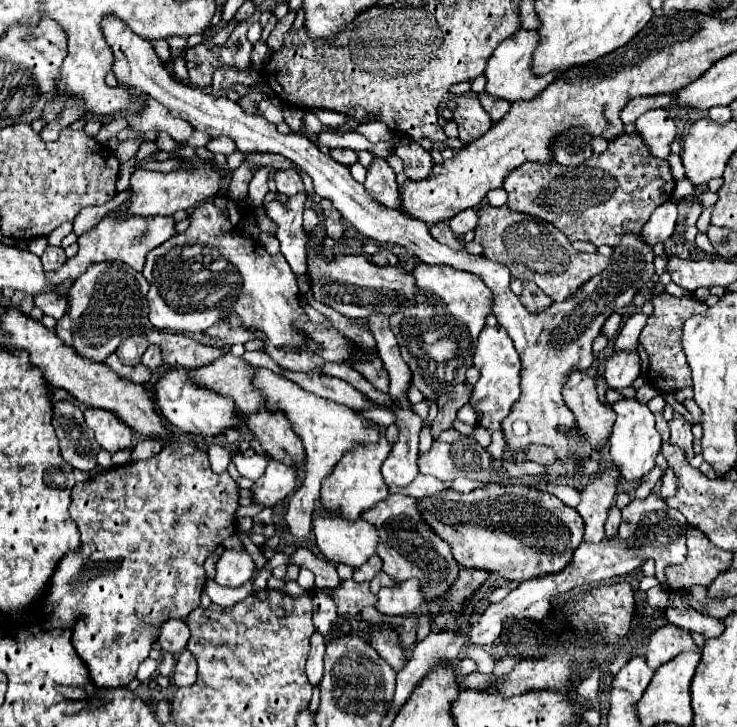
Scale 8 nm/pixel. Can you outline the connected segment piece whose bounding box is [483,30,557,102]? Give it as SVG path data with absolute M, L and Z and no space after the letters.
M517 30L511 38L503 40L495 52L491 54L487 68L485 68L485 94L493 100L507 100L507 102L519 102L519 100L533 100L537 94L541 94L557 76L533 76L531 74L531 54L539 42L539 34L535 30Z

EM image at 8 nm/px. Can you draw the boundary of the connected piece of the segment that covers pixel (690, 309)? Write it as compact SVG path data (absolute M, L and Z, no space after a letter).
M661 292L661 294L653 296L653 306L655 306L655 312L647 318L647 324L639 336L639 342L645 346L645 350L651 358L647 378L649 378L649 384L659 388L661 392L675 392L685 386L691 386L691 368L685 360L683 346L681 346L683 322L697 312L705 312L707 304L699 298L695 298L693 294L689 298L677 298L667 292Z

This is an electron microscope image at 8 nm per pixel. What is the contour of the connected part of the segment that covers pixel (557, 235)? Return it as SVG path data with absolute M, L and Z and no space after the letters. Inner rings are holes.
M487 202L479 208L479 222L475 226L475 242L483 246L483 256L503 262L511 270L511 280L535 282L551 300L563 302L569 298L587 278L601 274L607 268L609 258L599 252L577 252L567 236L549 222L537 220L529 214L507 210L507 206L491 206Z

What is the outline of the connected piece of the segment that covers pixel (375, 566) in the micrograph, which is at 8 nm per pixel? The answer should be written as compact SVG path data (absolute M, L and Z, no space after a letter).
M373 554L363 566L359 566L357 570L353 570L353 580L355 582L371 582L371 578L381 572L381 558L377 554Z

